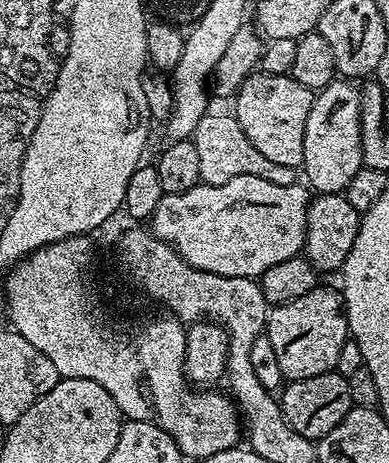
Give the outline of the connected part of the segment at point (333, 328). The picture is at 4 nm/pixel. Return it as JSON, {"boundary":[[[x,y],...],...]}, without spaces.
{"boundary":[[[319,287],[269,310],[264,335],[272,339],[276,360],[287,382],[312,379],[312,375],[324,375],[337,370],[340,347],[350,337],[350,324],[346,321],[346,306],[337,288]]]}

